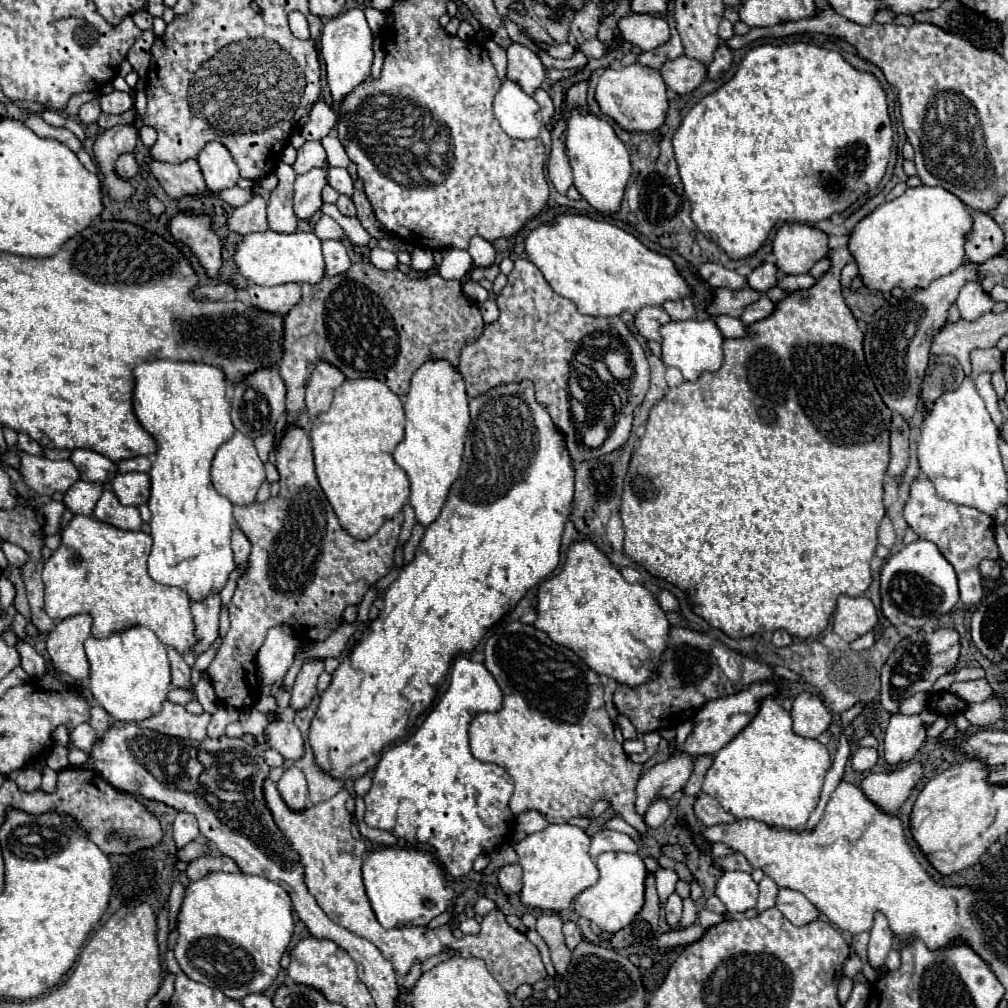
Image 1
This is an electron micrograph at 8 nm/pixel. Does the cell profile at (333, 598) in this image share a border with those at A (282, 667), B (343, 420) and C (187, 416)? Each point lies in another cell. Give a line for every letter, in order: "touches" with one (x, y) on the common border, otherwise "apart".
A: touches (263, 642)
B: touches (331, 504)
C: touches (232, 515)

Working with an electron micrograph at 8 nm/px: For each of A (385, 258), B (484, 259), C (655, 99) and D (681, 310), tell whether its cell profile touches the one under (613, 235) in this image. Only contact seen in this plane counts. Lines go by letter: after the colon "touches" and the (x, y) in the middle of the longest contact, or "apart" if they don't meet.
A: apart
B: apart
C: apart
D: touches (677, 300)

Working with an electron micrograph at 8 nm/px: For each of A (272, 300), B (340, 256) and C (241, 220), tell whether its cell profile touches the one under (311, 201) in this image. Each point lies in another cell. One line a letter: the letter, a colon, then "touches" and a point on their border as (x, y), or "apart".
A: apart
B: apart
C: apart

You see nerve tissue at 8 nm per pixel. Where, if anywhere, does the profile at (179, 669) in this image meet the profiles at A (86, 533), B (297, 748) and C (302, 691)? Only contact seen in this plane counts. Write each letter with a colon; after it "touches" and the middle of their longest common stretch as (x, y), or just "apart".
A: touches (175, 648)
B: apart
C: apart

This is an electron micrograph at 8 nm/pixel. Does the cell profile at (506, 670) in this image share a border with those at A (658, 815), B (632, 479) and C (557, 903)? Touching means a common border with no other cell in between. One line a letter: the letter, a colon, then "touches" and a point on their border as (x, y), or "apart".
A: touches (645, 822)
B: apart
C: touches (558, 822)

